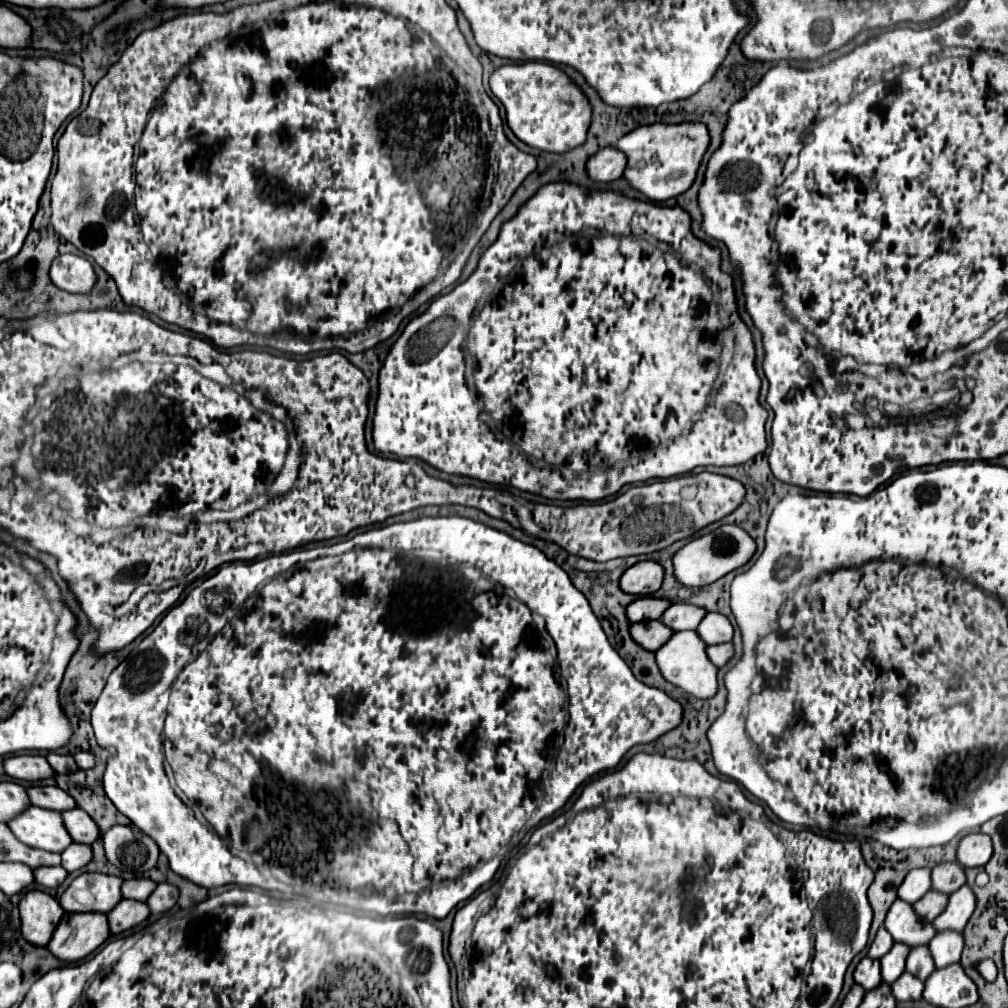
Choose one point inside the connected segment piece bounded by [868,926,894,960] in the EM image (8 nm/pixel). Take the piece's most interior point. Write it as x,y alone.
883,942

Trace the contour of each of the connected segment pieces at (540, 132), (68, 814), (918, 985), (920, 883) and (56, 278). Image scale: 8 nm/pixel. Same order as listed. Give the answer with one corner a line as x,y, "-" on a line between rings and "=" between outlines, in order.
546,62
508,64
490,76
490,90
504,104
510,130
524,144
558,154
584,144
592,120
592,106
580,86
560,68
=
80,808
66,810
62,814
62,820
64,820
64,824
68,828
68,834
72,836
74,842
90,846
100,838
100,830
96,828
96,822
=
904,972
904,976
900,976
896,984
892,984
892,994
896,996
898,1002
920,1000
922,992
924,992
924,982
916,980
916,976
912,976
910,972
=
916,868
916,870
908,872
908,876
904,878
904,882
902,882
900,890
898,890
898,898
902,898
904,902
914,904
914,902
920,900
930,888
932,888
930,870
928,870
928,868
=
74,254
58,256
50,268
52,282
70,294
88,294
96,284
96,272
92,264

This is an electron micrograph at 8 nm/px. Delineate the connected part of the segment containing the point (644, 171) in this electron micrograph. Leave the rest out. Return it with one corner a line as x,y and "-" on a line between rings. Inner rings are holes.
684,122
684,124
650,124
640,126
618,140
616,148
628,156
628,168
624,170
624,178
632,184
632,188
640,190
650,200
662,202
686,192
696,180
698,166
702,156
710,146
710,134
706,124

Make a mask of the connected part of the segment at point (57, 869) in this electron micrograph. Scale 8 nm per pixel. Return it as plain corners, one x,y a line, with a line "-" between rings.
42,866
42,868
34,870
36,882
40,886
44,886
44,888
58,888
64,882
66,876
68,876
68,872
62,866
52,866
52,868
44,868

